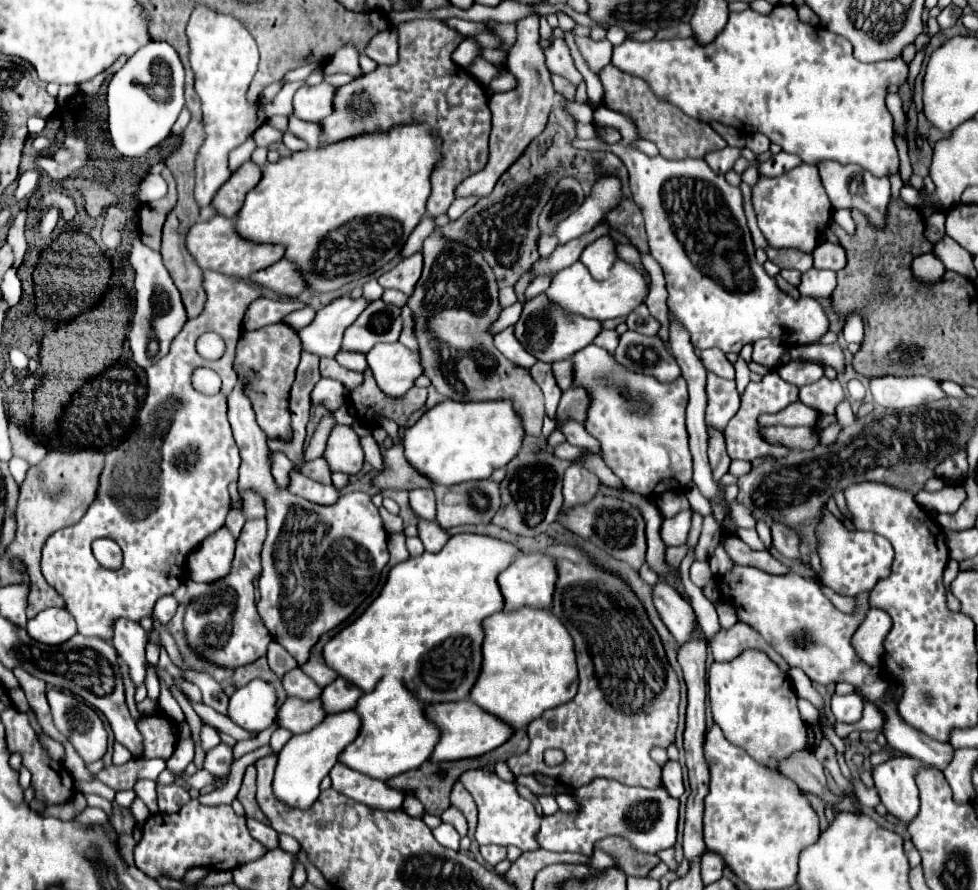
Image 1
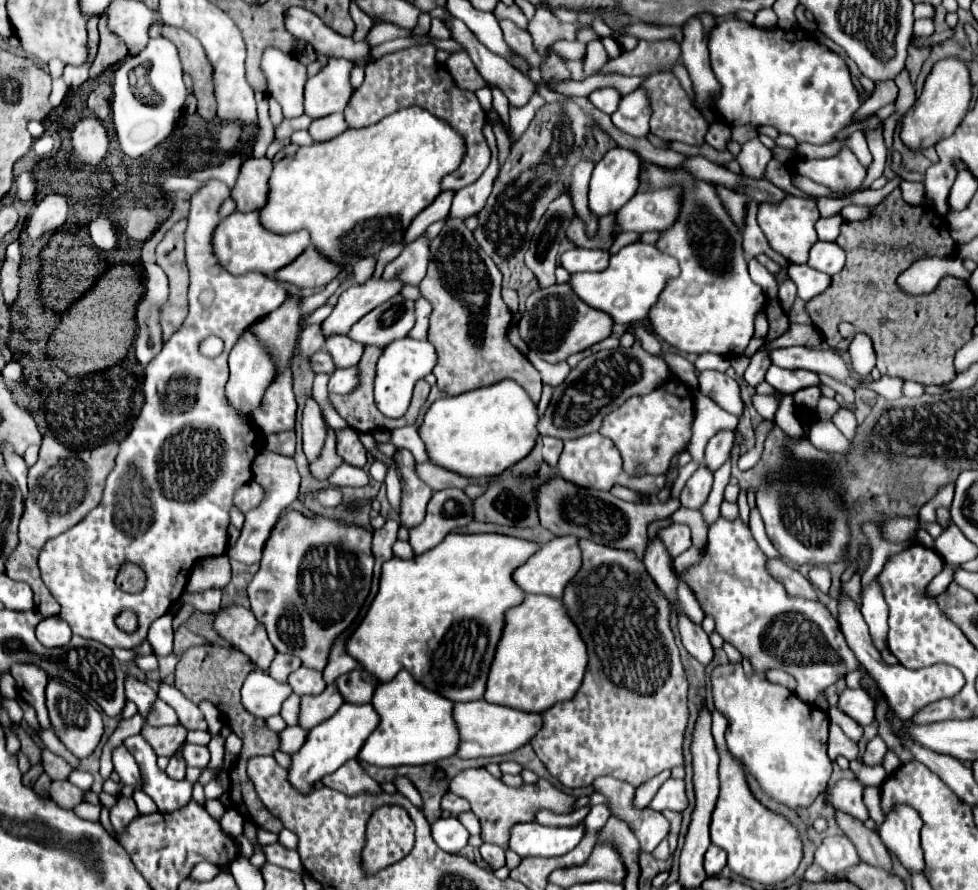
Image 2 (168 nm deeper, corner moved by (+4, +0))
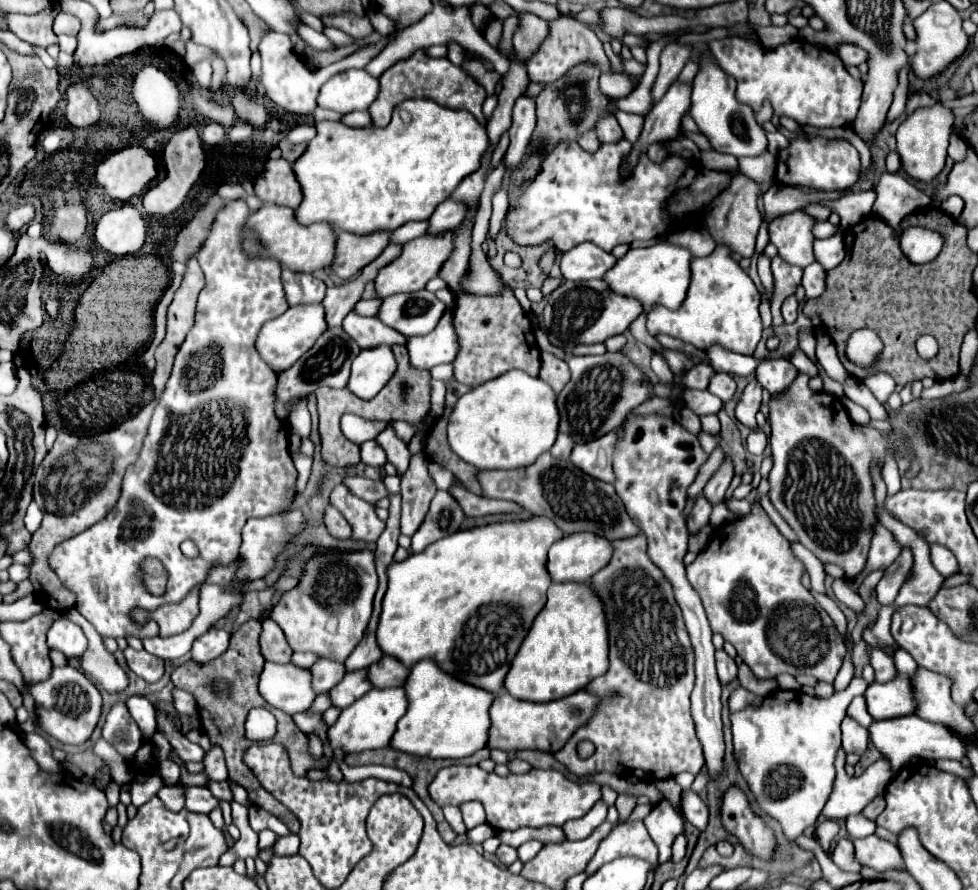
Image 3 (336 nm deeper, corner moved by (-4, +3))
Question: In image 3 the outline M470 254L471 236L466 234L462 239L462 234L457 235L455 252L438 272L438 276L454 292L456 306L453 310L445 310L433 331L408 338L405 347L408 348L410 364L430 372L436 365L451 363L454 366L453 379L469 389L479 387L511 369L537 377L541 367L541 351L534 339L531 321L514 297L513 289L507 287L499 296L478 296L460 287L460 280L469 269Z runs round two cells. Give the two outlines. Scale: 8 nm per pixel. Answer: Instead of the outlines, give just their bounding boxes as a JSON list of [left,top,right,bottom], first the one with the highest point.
[[438,234,541,389],[405,310,460,372]]

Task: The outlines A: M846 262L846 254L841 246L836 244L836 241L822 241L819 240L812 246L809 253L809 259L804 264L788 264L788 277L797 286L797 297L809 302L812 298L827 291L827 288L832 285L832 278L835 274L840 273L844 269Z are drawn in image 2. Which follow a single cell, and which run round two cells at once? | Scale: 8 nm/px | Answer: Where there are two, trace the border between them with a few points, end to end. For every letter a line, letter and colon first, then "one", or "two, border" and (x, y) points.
A: two, border (807, 262), (815, 269), (829, 272), (833, 276)

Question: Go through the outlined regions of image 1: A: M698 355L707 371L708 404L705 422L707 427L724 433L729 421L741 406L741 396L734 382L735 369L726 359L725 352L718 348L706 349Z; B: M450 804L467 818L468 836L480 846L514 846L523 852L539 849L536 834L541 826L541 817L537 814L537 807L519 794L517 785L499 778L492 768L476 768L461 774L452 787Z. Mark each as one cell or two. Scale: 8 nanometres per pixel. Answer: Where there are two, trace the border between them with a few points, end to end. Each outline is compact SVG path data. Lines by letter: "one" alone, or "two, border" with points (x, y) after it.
A: two, border (707, 373), (713, 372), (720, 377), (733, 380)
B: two, border (458, 781), (469, 793), (476, 806), (475, 839)

